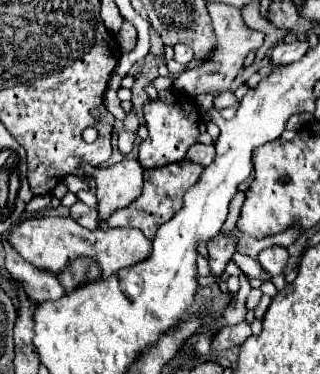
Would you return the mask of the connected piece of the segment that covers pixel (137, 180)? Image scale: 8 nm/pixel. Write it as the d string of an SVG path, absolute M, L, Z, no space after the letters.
M125 157L113 167L101 167L93 173L97 181L97 211L99 223L105 221L113 211L131 205L143 187L143 169L139 161Z

